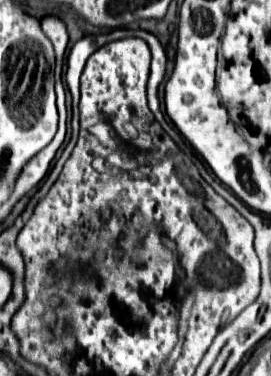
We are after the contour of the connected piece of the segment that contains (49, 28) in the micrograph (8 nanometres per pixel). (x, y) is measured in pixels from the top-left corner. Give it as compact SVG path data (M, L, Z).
M46 17L46 19L42 19L42 31L44 31L46 37L52 41L54 51L56 51L56 63L58 63L58 67L60 67L60 65L62 65L62 59L64 59L66 45L68 45L66 25L64 25L60 19L56 19L56 17Z

